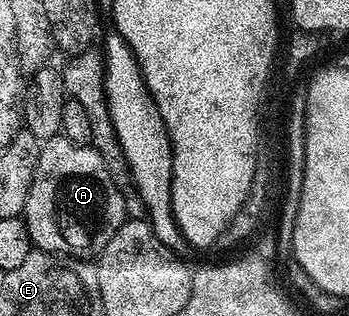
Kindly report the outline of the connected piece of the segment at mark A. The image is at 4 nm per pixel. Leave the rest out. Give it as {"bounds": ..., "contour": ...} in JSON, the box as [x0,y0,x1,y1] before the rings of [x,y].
{"bounds":[21,136,128,256],"contour":[[[62,136],[48,138],[39,147],[39,159],[29,188],[27,203],[21,215],[29,228],[29,236],[34,249],[47,250],[50,254],[68,256],[86,255],[86,250],[95,242],[94,249],[101,251],[124,222],[128,221],[127,201],[121,196],[116,179],[111,177],[105,160],[90,146],[73,144],[73,140]]]}

